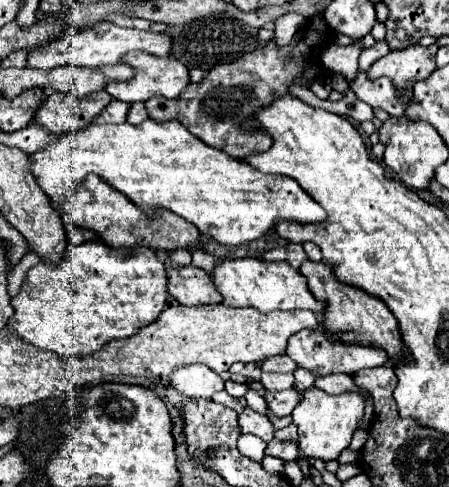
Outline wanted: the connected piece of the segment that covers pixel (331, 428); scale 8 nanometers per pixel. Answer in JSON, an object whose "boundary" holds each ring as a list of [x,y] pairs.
{"boundary":[[[316,386],[298,392],[300,404],[292,412],[292,424],[298,428],[298,446],[300,452],[308,458],[322,458],[334,460],[338,454],[348,448],[352,434],[358,426],[358,420],[364,414],[364,398],[358,392],[342,392],[342,394],[328,394]]]}

